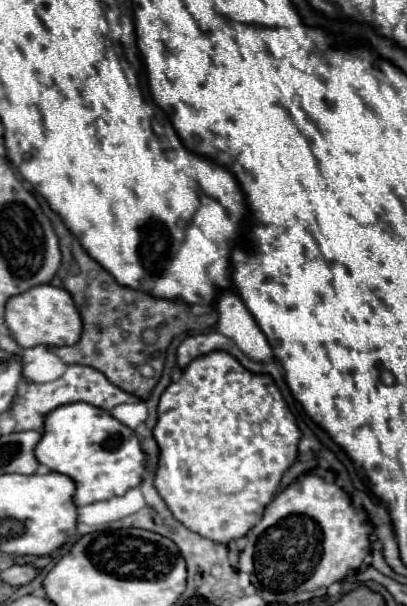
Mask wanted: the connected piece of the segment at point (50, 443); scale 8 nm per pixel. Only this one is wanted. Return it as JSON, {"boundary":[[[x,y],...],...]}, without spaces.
{"boundary":[[[70,403],[48,413],[34,455],[38,463],[50,471],[74,479],[76,507],[124,495],[128,489],[140,485],[144,473],[144,453],[136,433],[118,419],[112,419],[108,411],[92,407],[90,403]]]}

